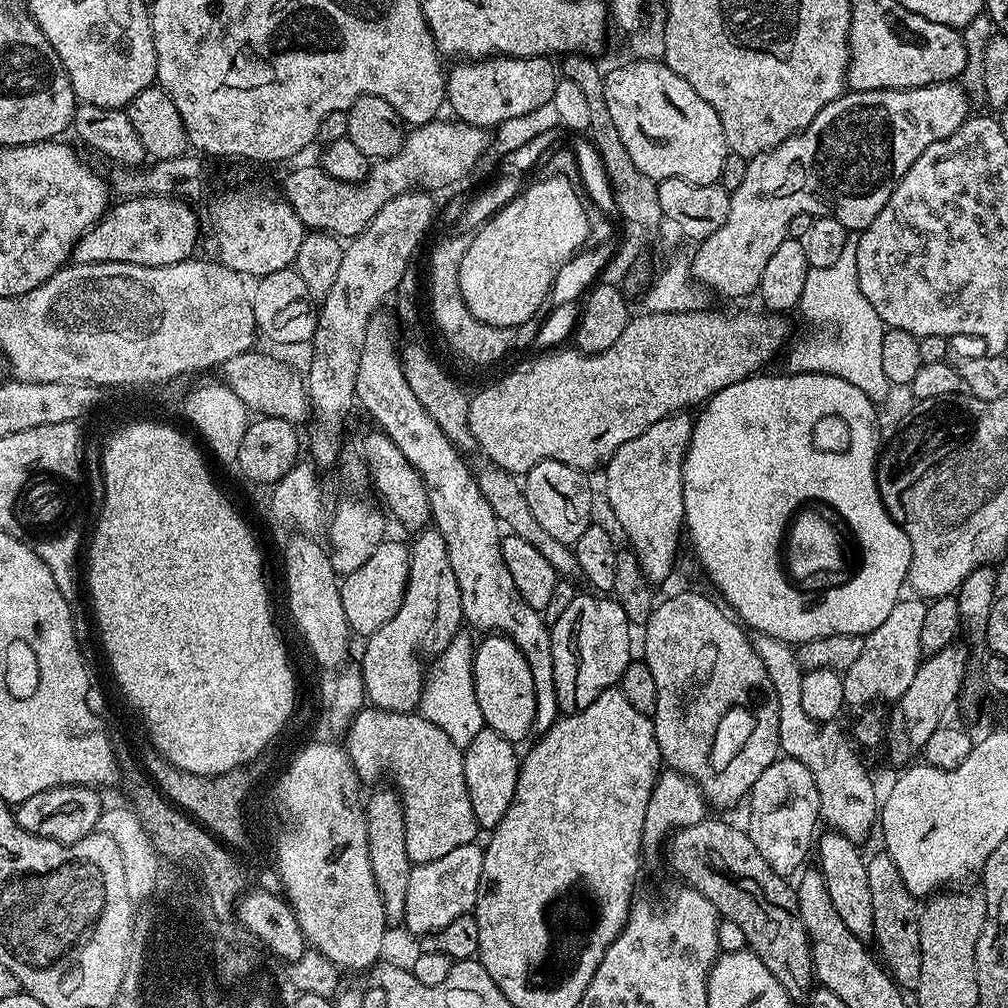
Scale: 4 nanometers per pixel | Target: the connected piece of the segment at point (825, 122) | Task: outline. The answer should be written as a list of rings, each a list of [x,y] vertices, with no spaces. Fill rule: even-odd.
[[[949,82],[947,84],[931,84],[929,88],[887,88],[869,92],[848,90],[837,100],[830,102],[830,106],[822,106],[822,110],[818,110],[818,118],[814,118],[814,122],[810,122],[810,126],[806,126],[801,132],[795,132],[790,138],[786,138],[777,148],[751,157],[745,163],[748,165],[744,168],[744,177],[741,178],[740,185],[736,189],[733,187],[730,192],[730,214],[726,214],[726,222],[722,226],[718,226],[718,230],[714,230],[714,234],[710,234],[710,238],[699,241],[695,245],[696,253],[690,256],[693,281],[702,282],[705,289],[713,288],[720,296],[748,296],[751,292],[753,295],[759,289],[762,269],[766,266],[766,258],[770,258],[770,254],[774,254],[774,250],[778,250],[778,246],[782,246],[782,242],[789,239],[788,223],[790,218],[794,218],[794,214],[805,212],[814,218],[833,216],[838,218],[838,222],[842,222],[842,226],[846,226],[849,230],[868,228],[870,222],[874,222],[875,216],[886,206],[887,199],[890,198],[895,187],[898,186],[898,182],[906,174],[906,170],[910,170],[910,166],[914,166],[914,162],[928,149],[930,144],[950,138],[950,134],[954,134],[963,126],[964,121],[970,115],[968,97],[970,97],[969,93],[959,83]]]

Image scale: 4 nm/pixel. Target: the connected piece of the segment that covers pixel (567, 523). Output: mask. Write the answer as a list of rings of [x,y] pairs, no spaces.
[[[543,460],[538,462],[523,477],[522,487],[530,511],[539,525],[558,542],[576,545],[578,538],[594,523],[592,516],[592,488],[583,471],[562,462]]]

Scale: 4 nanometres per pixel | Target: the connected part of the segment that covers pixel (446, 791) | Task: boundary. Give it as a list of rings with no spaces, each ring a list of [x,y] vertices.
[[[366,706],[352,720],[356,728],[349,725],[346,732],[352,736],[352,749],[348,759],[357,777],[364,780],[376,780],[385,772],[392,781],[391,787],[400,795],[404,807],[404,825],[406,826],[406,854],[413,865],[434,862],[434,858],[442,858],[450,854],[450,850],[458,850],[458,846],[466,846],[477,839],[478,825],[474,818],[474,806],[470,806],[470,794],[466,790],[466,770],[464,769],[464,753],[454,742],[450,742],[434,722],[425,716],[410,712],[388,712],[380,708]]]

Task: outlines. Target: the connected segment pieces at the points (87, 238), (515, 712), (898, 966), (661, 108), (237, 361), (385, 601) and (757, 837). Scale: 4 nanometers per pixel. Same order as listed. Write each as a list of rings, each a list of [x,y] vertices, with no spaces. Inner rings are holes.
[[[132,196],[121,204],[113,203],[104,217],[90,230],[86,230],[72,247],[71,259],[77,264],[133,264],[134,266],[170,266],[183,264],[193,255],[196,239],[200,236],[200,220],[191,203],[175,196]]]
[[[488,634],[483,639],[472,653],[472,677],[478,707],[487,727],[510,741],[520,742],[524,735],[532,732],[534,722],[534,678],[530,678],[530,666],[526,666],[522,650],[506,637]]]
[[[886,854],[867,861],[870,878],[870,898],[874,901],[874,944],[880,947],[879,959],[901,989],[914,990],[922,978],[922,946],[918,938],[920,917],[918,900],[906,890],[898,866]]]
[[[629,59],[629,64],[620,64],[603,73],[604,97],[610,109],[610,118],[614,118],[614,127],[622,138],[622,146],[626,146],[626,154],[630,154],[630,162],[646,174],[646,178],[657,182],[666,178],[682,178],[682,182],[695,184],[715,184],[724,172],[724,163],[730,160],[726,134],[722,130],[722,122],[718,122],[718,114],[706,98],[698,98],[686,82],[686,78],[678,78],[670,66],[659,60]]]
[[[243,352],[234,354],[234,358],[226,358],[222,366],[223,383],[228,386],[244,403],[249,413],[257,417],[273,416],[284,418],[295,426],[302,425],[310,416],[308,389],[303,375],[300,376],[284,360],[271,356],[268,352]]]
[[[386,538],[366,558],[363,566],[358,566],[354,574],[340,580],[340,597],[342,610],[346,610],[346,622],[353,633],[360,638],[367,638],[382,630],[394,614],[398,614],[398,606],[402,606],[402,598],[406,594],[406,586],[410,578],[410,548],[400,540]]]
[[[777,758],[773,764],[766,766],[754,782],[751,792],[746,797],[748,804],[748,824],[746,831],[748,837],[758,846],[758,854],[766,858],[766,866],[785,878],[792,878],[805,867],[804,859],[809,859],[814,848],[814,841],[817,839],[816,824],[821,823],[819,812],[818,787],[814,784],[814,777],[810,770],[800,761],[791,758]]]

